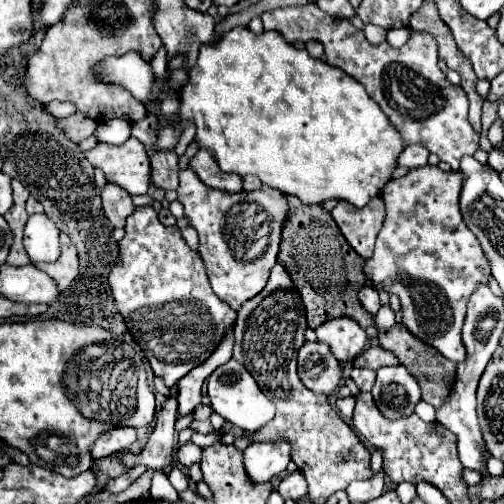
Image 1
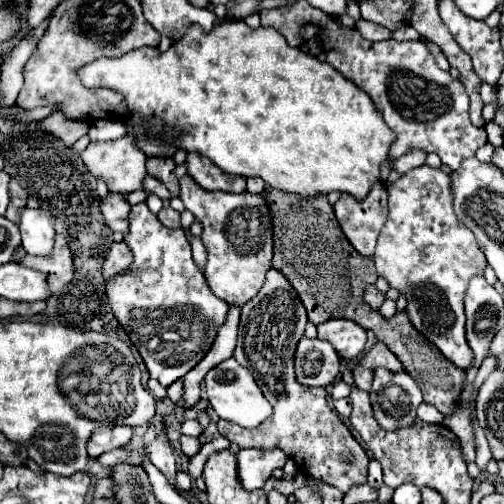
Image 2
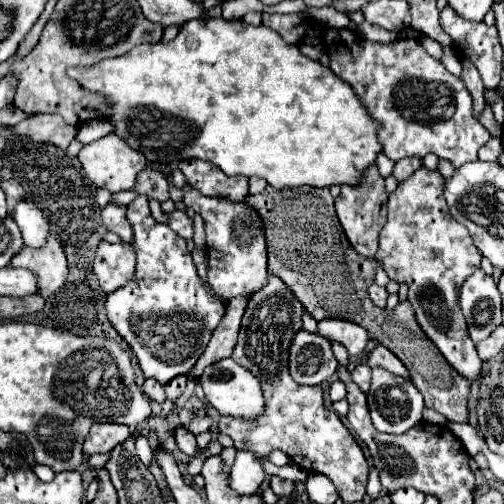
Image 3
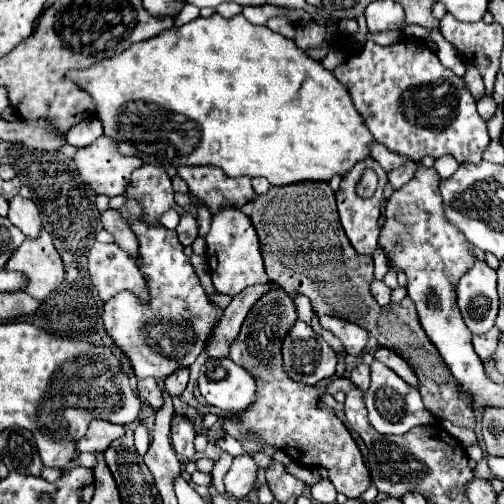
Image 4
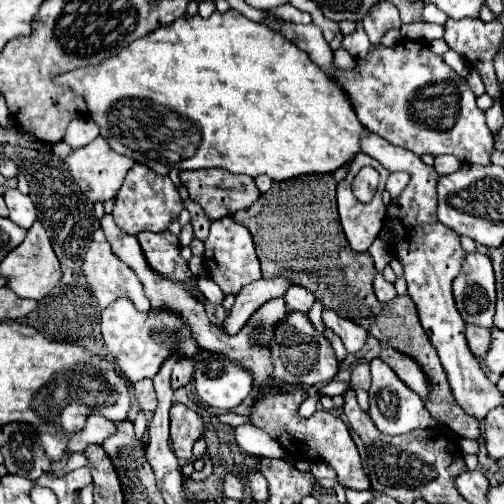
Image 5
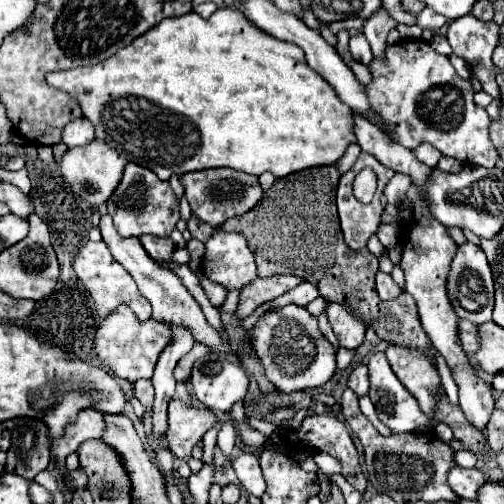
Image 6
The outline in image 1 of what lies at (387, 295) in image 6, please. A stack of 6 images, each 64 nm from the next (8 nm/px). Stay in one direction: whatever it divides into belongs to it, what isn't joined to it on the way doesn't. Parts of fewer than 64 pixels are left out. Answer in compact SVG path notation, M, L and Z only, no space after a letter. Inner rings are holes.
M364 286L358 294L362 306L370 312L370 314L376 314L380 310L380 298L378 298L378 290L374 286Z

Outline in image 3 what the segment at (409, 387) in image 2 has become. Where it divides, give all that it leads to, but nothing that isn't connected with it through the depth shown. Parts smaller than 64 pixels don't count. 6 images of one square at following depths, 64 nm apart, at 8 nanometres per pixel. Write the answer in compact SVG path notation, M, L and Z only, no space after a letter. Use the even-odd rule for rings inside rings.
M376 366L372 368L372 386L368 392L368 408L372 416L372 424L378 432L388 432L388 434L404 434L418 422L422 422L422 394L416 390L416 386L400 376L390 374L388 370Z

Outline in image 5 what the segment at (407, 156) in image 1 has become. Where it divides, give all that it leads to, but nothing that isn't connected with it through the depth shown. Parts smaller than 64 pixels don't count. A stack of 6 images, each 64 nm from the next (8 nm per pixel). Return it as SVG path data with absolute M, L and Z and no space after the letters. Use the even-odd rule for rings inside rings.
M392 172L386 182L386 190L390 192L392 198L396 198L408 186L408 182L410 182L410 176L406 172Z

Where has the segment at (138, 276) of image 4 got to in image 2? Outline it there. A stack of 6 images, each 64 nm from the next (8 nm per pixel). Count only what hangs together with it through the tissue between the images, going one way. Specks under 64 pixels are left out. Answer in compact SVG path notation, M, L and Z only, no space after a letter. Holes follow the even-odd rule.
M126 242L112 244L112 246L106 250L106 256L104 256L104 262L102 262L104 282L110 282L110 280L114 280L116 276L128 272L130 266L132 266L132 250L128 248L128 244L126 244Z

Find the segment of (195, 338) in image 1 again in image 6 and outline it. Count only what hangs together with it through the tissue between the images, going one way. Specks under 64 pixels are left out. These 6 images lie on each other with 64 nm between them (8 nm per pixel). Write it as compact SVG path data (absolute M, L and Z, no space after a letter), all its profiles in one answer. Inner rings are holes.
M140 236L142 246L154 260L170 260L170 254L174 250L174 242L170 238L158 238L158 236ZM118 308L112 312L104 324L100 324L96 332L96 340L92 346L92 362L104 366L112 376L118 376L128 382L136 382L140 378L150 378L154 372L154 364L158 360L160 348L168 344L168 326L156 320L148 320L140 324L130 308Z

